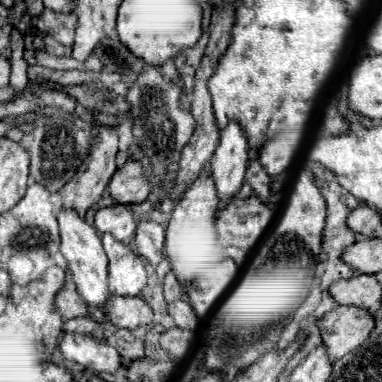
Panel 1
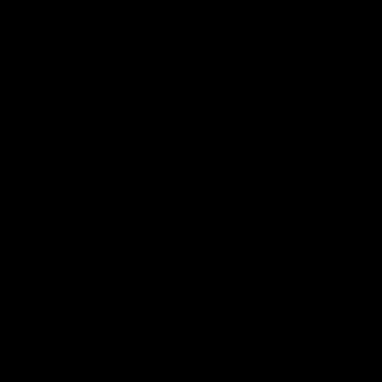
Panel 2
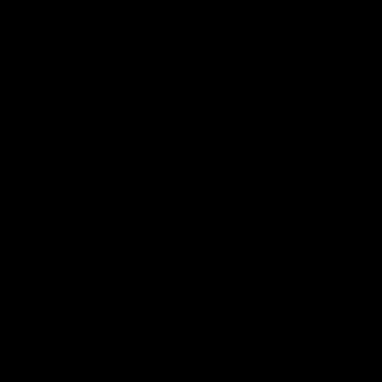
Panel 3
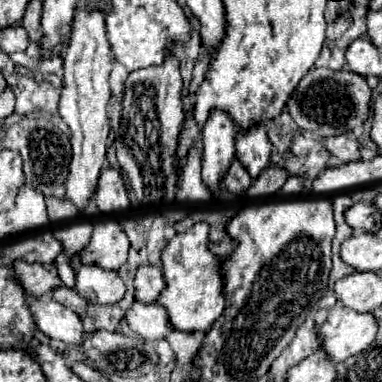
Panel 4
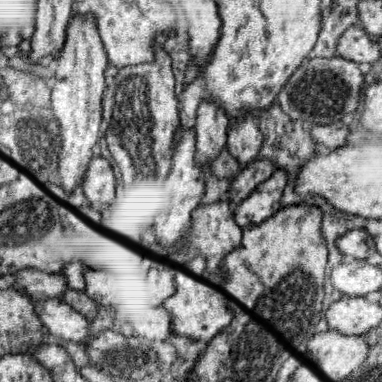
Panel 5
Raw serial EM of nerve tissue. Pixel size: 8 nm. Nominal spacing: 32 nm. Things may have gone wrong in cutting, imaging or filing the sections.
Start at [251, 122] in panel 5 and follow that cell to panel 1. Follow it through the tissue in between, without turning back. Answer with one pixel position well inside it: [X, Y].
[275, 159]

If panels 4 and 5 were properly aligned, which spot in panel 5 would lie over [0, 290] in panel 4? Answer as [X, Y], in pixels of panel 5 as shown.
[10, 297]

